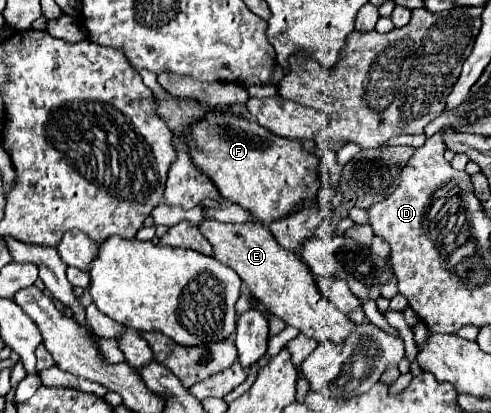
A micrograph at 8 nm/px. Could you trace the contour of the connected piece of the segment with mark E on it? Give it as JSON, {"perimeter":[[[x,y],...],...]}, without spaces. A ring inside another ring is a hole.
{"perimeter":[[[205,218],[199,224],[199,230],[211,242],[213,258],[233,268],[243,284],[251,288],[251,294],[289,326],[299,328],[301,334],[317,342],[343,342],[349,336],[349,332],[353,330],[349,318],[335,306],[331,306],[331,302],[323,298],[323,294],[319,294],[317,278],[309,272],[301,258],[297,258],[297,254],[291,250],[283,250],[261,222],[255,220],[241,224],[223,224],[219,220]]]}

